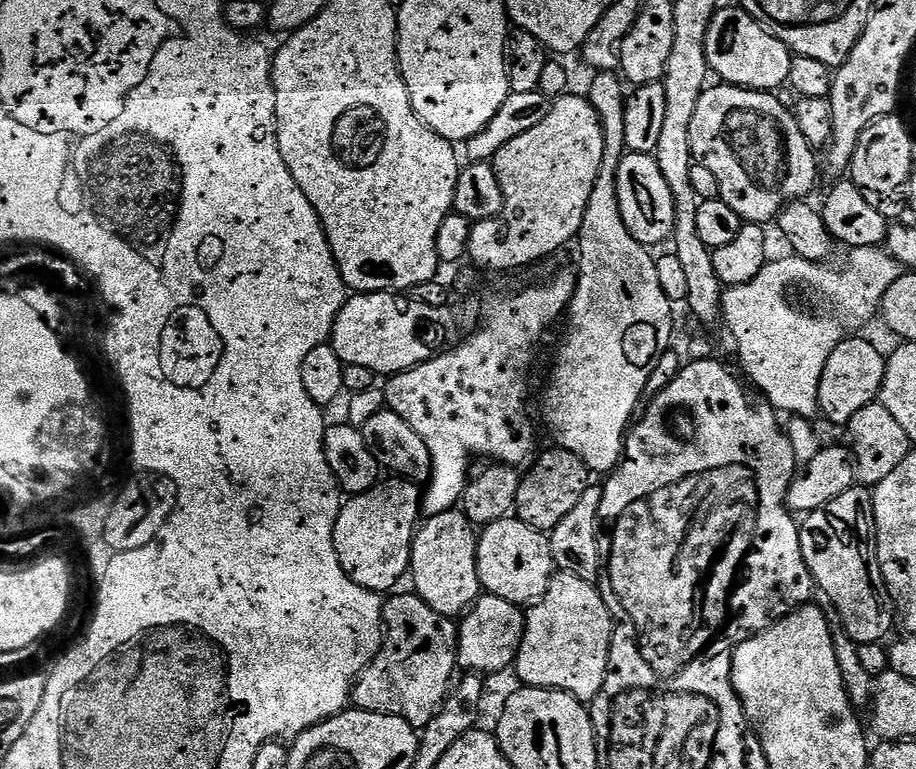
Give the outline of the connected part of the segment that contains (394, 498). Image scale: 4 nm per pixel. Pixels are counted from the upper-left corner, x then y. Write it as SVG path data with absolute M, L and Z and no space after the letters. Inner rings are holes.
M386 480L377 482L368 492L345 499L334 522L334 550L338 550L342 570L358 586L381 594L391 593L392 587L409 575L412 538L422 516L421 489L408 480Z

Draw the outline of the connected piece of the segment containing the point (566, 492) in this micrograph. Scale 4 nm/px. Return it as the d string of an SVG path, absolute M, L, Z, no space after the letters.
M559 446L553 447L553 452L541 451L534 463L523 473L518 486L518 498L516 499L515 515L526 526L545 534L574 510L578 498L590 487L590 473L588 467L578 458L578 454L570 454Z

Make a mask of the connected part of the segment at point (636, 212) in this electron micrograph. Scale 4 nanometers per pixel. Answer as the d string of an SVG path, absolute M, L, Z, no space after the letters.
M628 152L620 159L616 181L618 206L622 210L622 222L626 222L626 230L630 230L632 237L645 246L664 243L667 245L672 238L676 211L670 186L666 186L666 178L662 178L662 170L658 170L655 155Z

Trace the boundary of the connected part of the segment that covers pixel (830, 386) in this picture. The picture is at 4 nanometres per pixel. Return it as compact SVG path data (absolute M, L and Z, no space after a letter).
M846 338L830 354L826 370L822 370L820 383L820 411L823 419L832 424L846 426L862 406L873 403L879 397L884 381L885 353L880 353L868 340Z

